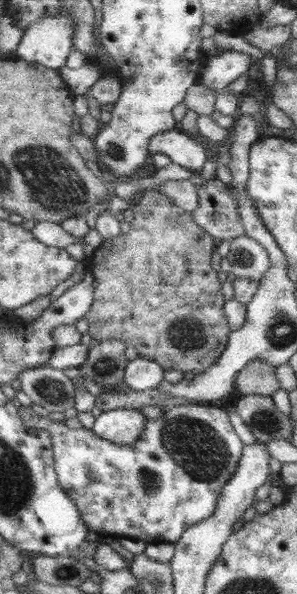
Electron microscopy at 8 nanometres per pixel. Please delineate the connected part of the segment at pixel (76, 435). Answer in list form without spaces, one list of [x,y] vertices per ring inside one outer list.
[[[197,404],[180,405],[172,408],[168,408],[160,418],[148,419],[146,431],[142,437],[134,445],[116,445],[110,443],[107,440],[98,438],[94,432],[88,430],[88,428],[70,428],[66,426],[64,421],[54,422],[50,418],[40,416],[36,414],[30,407],[19,408],[19,413],[22,415],[24,423],[27,426],[36,428],[38,431],[46,430],[52,435],[52,441],[55,453],[55,469],[59,483],[63,489],[67,492],[68,496],[72,498],[75,506],[79,507],[80,513],[83,514],[83,522],[88,526],[89,530],[94,533],[104,536],[104,534],[114,535],[118,538],[144,538],[149,542],[166,542],[166,543],[178,543],[184,530],[189,526],[195,524],[196,521],[203,521],[205,518],[212,516],[215,513],[216,507],[219,505],[220,493],[222,488],[228,480],[231,478],[231,474],[235,472],[238,466],[240,456],[240,450],[243,450],[240,440],[236,438],[236,434],[232,432],[230,424],[228,424],[228,416],[224,410],[218,410],[218,408],[212,408],[212,406],[203,406]]]

